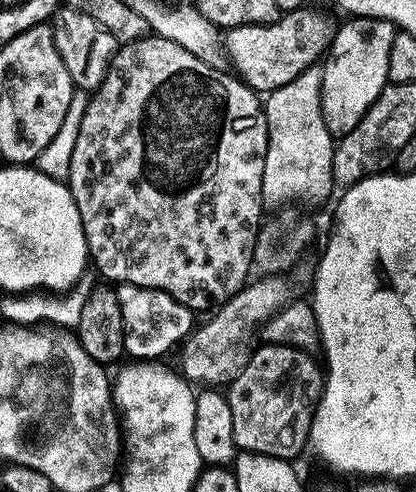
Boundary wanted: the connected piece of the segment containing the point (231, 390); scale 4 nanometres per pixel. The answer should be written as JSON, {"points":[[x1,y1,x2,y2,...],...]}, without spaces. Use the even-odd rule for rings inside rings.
{"points":[[262,344,260,348,250,352,249,361,239,371,238,377,227,385,231,423,235,423,235,443,238,450,246,453,293,459,301,448,306,448,309,424,313,422,313,411,321,398,323,373,306,350,296,349,293,345]]}

